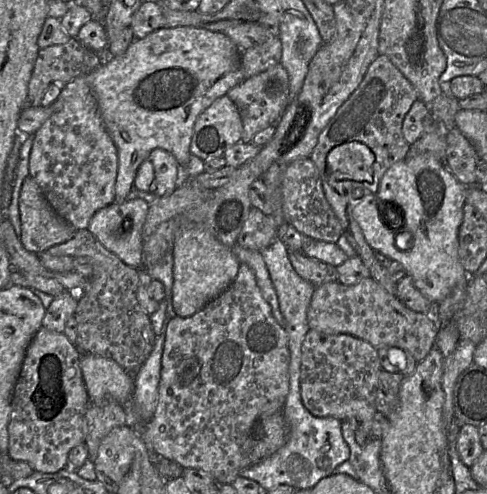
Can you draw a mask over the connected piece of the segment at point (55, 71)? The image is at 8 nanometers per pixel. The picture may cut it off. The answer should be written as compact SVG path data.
M70 38L64 44L52 45L39 49L31 78L28 83L27 97L24 107L37 107L47 87L52 83L65 85L74 78L81 75L88 75L103 62L103 56L85 45L76 38Z

